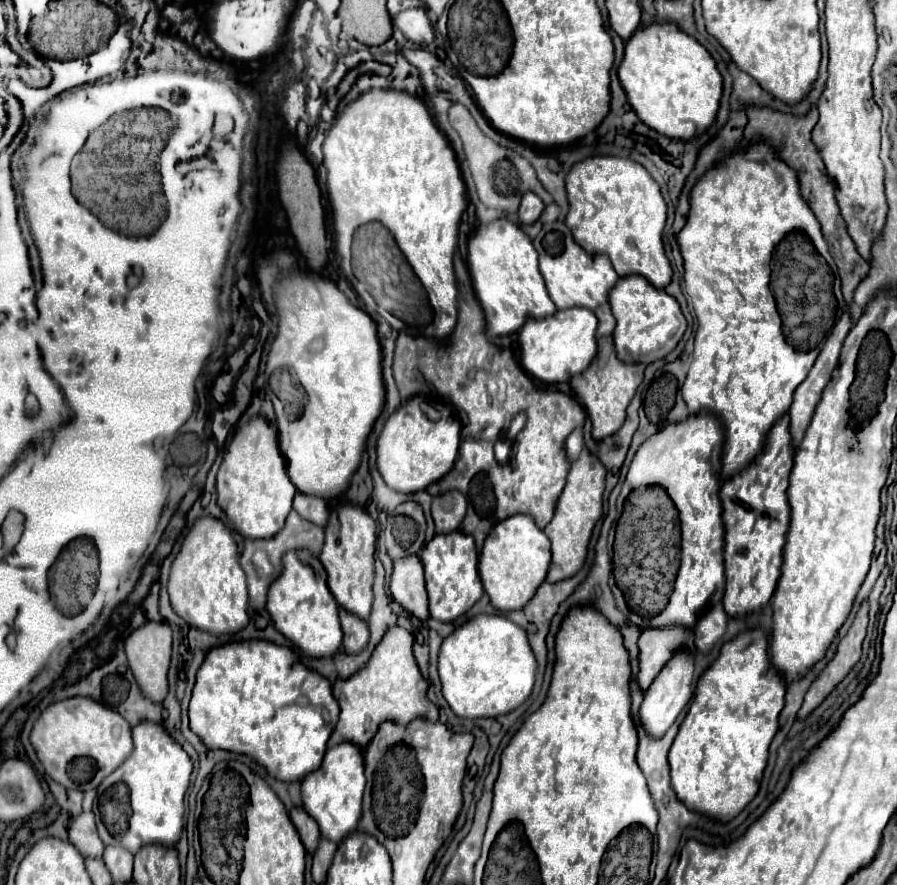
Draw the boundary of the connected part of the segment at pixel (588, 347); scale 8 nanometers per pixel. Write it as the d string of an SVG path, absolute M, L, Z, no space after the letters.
M586 308L558 310L550 318L526 322L526 328L522 328L522 332L518 334L522 348L522 366L526 368L526 372L546 384L570 382L570 378L580 376L580 372L584 372L590 366L590 360L594 360L594 356L598 354L596 326L598 320L594 312L586 312Z

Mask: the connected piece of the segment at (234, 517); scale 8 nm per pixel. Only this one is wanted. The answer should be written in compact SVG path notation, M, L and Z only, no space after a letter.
M252 418L244 428L238 430L228 446L224 462L218 470L218 506L234 530L252 540L266 540L284 528L286 516L292 510L296 488L282 468L282 454L276 442L274 428L264 418Z

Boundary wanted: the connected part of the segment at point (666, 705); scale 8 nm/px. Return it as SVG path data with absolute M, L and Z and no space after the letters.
M676 652L676 656L672 656L672 660L652 682L640 706L640 720L646 732L650 732L650 736L664 736L668 728L674 724L674 720L678 718L678 714L682 712L682 708L692 698L692 672L694 672L694 658L686 652Z

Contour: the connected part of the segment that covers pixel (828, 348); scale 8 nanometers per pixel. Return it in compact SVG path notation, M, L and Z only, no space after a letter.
M844 312L842 318L838 320L838 324L834 326L834 330L832 330L832 334L830 334L826 346L822 348L822 352L820 352L816 364L812 366L808 378L806 378L806 380L796 388L796 392L794 392L794 404L792 404L790 410L788 410L788 416L790 416L790 434L792 434L792 446L794 446L794 450L800 448L800 444L802 444L802 440L804 440L804 434L806 434L806 428L810 426L810 420L812 420L812 416L814 416L814 408L818 406L818 400L820 400L820 396L822 396L822 392L824 392L824 388L826 388L826 384L828 384L828 380L830 380L830 376L832 376L832 370L838 366L838 356L840 356L842 344L844 344L844 340L846 340L850 328L852 328L852 320L850 320L848 312Z

